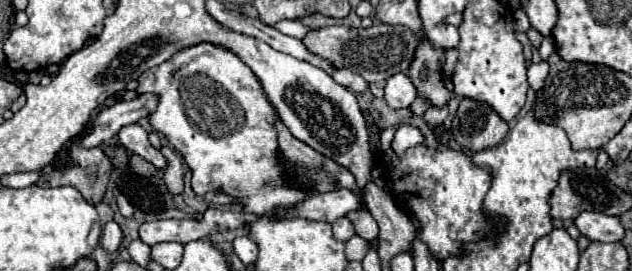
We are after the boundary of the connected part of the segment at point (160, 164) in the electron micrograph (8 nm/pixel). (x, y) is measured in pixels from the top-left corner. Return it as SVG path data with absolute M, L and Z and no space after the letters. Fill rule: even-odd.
M139 123L125 125L119 131L119 141L125 149L141 155L143 159L149 159L149 163L153 163L157 169L165 169L165 165L167 165L165 157L161 155L159 149L151 147L151 143L147 141L147 131Z

